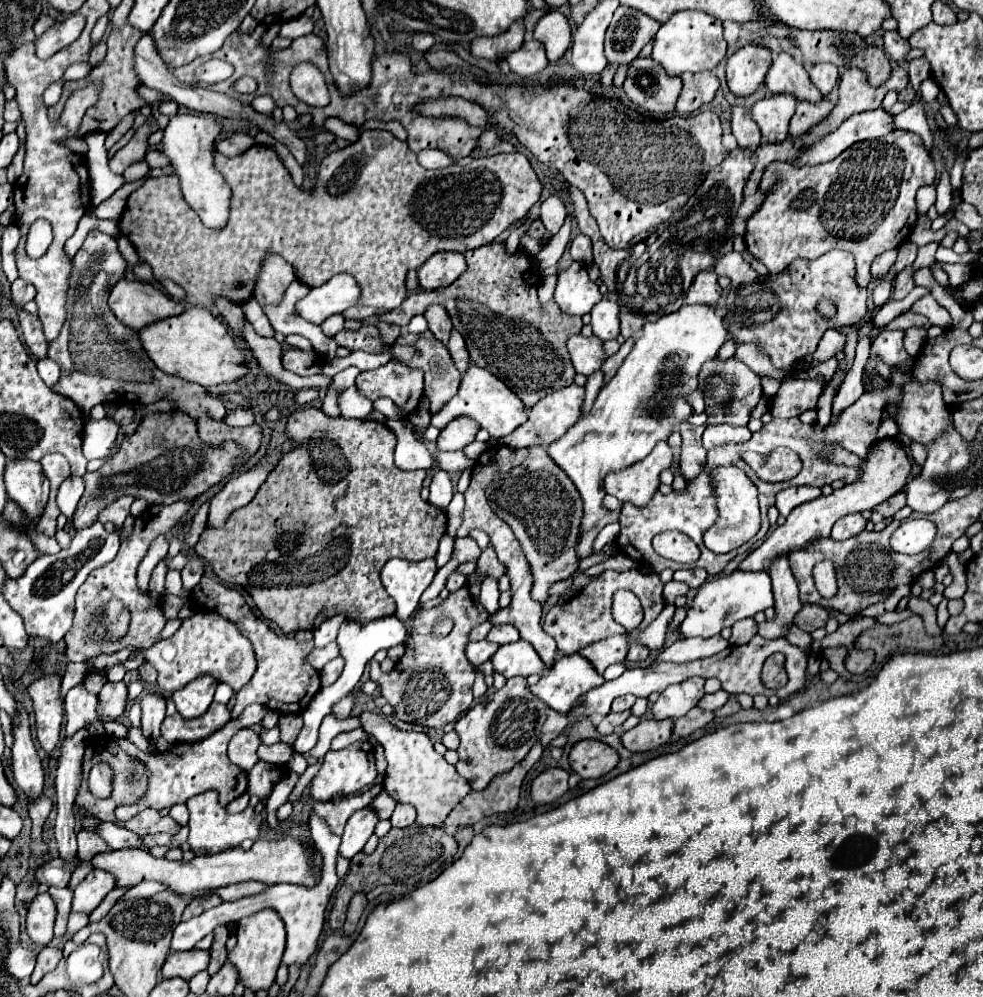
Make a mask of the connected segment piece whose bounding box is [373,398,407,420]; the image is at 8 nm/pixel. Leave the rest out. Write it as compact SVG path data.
M388 398L377 399L373 403L373 407L374 409L378 410L388 418L407 420L407 417L403 416L402 410L398 409L398 407L394 405L391 399Z

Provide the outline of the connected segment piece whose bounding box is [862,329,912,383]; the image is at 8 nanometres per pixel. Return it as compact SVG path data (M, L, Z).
M882 329L878 333L878 337L872 341L872 349L870 349L870 357L868 357L868 363L864 367L864 383L872 381L878 371L876 371L876 361L884 361L886 365L890 367L898 367L898 365L906 365L906 363L912 363L912 357L904 351L904 345L902 345L902 337L904 337L904 331L896 329L896 331L888 331L888 329Z

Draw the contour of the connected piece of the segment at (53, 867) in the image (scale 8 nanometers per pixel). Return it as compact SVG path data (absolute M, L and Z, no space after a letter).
M52 859L52 861L44 863L44 867L40 867L34 877L36 877L36 881L52 885L52 887L66 887L68 879L74 873L74 869L78 867L78 863L80 861L76 859L74 867L64 867L64 863L60 859Z

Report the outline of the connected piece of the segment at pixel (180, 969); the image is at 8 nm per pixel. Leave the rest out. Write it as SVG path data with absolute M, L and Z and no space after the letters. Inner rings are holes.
M178 951L178 953L170 953L164 967L162 967L162 977L170 979L170 977L180 977L190 981L196 973L204 971L208 967L210 955L208 951Z

